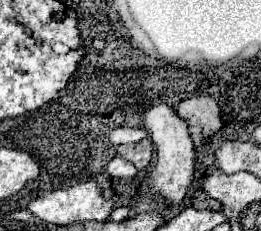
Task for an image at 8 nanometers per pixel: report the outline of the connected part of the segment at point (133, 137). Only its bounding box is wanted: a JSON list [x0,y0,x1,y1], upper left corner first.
[109,128,147,146]

